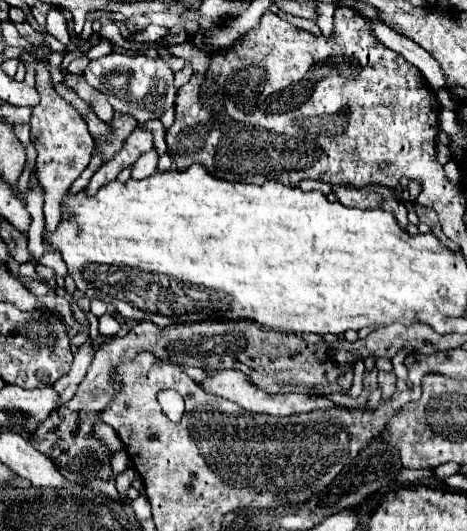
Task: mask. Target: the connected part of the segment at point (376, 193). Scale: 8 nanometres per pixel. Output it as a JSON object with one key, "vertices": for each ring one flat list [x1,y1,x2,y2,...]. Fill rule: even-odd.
{"vertices":[[339,184,339,188,333,188,335,196,345,206,355,208,385,208,395,214,397,222,407,228,407,208,397,198,393,188,387,188,383,184,367,184,363,188,351,188,351,184]]}

